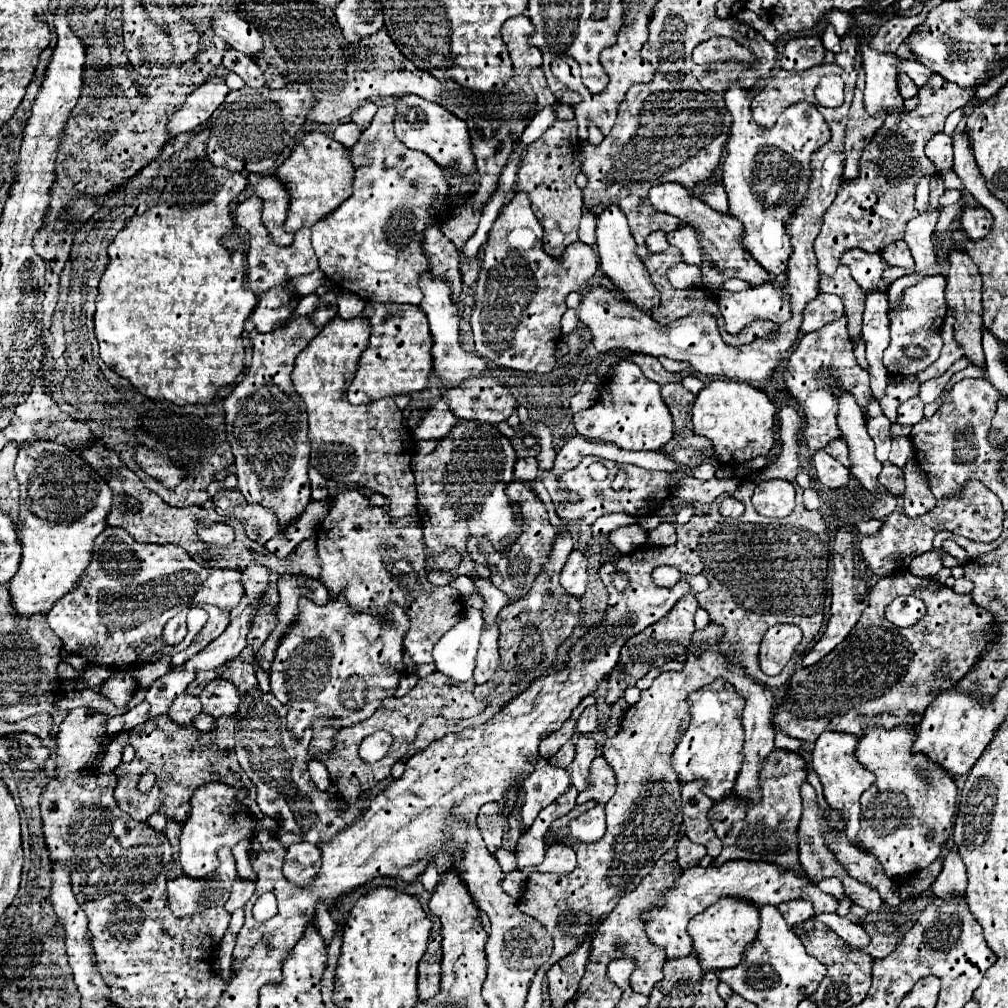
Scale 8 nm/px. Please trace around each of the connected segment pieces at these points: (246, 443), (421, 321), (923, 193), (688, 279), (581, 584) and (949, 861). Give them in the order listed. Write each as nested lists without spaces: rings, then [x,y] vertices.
[[[306,316],[294,318],[286,328],[268,334],[252,330],[252,364],[244,378],[224,398],[226,438],[236,458],[238,490],[246,502],[274,510],[280,530],[286,530],[310,502],[308,414],[302,398],[292,386],[290,374],[296,356],[316,334],[318,328]]]
[[[368,302],[364,314],[370,318],[372,336],[370,344],[360,358],[358,372],[348,388],[348,400],[352,404],[366,404],[368,400],[378,400],[384,396],[412,394],[426,388],[432,370],[432,336],[428,330],[426,314],[412,304],[378,304]]]
[[[924,176],[918,184],[918,190],[916,190],[916,208],[920,212],[924,212],[926,204],[928,204],[928,180],[930,180],[930,176]]]
[[[684,262],[674,264],[668,272],[666,272],[670,284],[678,290],[686,290],[686,288],[700,288],[702,286],[702,276],[700,276],[700,268],[698,266],[688,266]]]
[[[572,550],[562,572],[560,572],[560,584],[570,596],[582,596],[586,592],[588,572],[586,572],[586,558],[582,552]]]
[[[950,850],[944,856],[944,868],[942,868],[940,876],[936,878],[936,882],[930,886],[928,896],[930,898],[942,898],[948,902],[950,898],[954,898],[954,892],[956,892],[956,896],[964,894],[966,882],[968,882],[966,866],[964,866],[960,854],[956,850]]]

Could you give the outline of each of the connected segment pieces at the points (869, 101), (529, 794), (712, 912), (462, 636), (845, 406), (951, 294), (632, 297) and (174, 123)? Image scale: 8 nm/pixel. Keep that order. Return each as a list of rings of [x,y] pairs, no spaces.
[[[860,38],[862,48],[862,64],[866,74],[866,88],[864,88],[864,108],[870,112],[870,116],[878,114],[880,110],[892,114],[892,112],[904,112],[904,100],[898,92],[896,64],[900,58],[896,54],[880,54],[874,48],[870,48],[870,38]]]
[[[546,758],[536,762],[536,770],[522,778],[524,788],[524,804],[522,804],[522,828],[528,830],[542,808],[552,804],[560,794],[564,794],[570,786],[568,770],[552,768]]]
[[[720,898],[708,910],[694,916],[690,920],[688,934],[692,938],[694,956],[698,958],[702,972],[716,972],[716,970],[738,966],[738,962],[742,962],[746,946],[756,940],[758,926],[760,926],[758,906],[738,898]]]
[[[466,608],[460,622],[438,640],[432,650],[438,672],[460,682],[472,678],[480,638],[480,616],[480,610]]]
[[[852,394],[840,396],[838,426],[850,448],[850,472],[860,480],[860,484],[870,494],[876,494],[880,488],[878,474],[882,470],[882,464],[874,456],[874,442],[868,438],[864,414]]]
[[[950,250],[948,254],[948,276],[946,276],[946,302],[948,308],[954,312],[954,338],[958,342],[958,346],[964,350],[964,358],[968,358],[970,364],[976,364],[980,368],[984,368],[984,354],[982,354],[982,310],[980,310],[980,272],[978,266],[972,262],[972,258],[964,252],[958,250]]]
[[[608,206],[600,216],[598,216],[598,226],[596,226],[596,238],[598,238],[598,254],[600,254],[600,270],[606,278],[614,282],[618,290],[624,292],[624,298],[638,306],[640,310],[652,312],[654,308],[660,306],[660,292],[654,288],[648,270],[644,268],[642,260],[634,254],[636,242],[628,230],[626,216],[620,212],[618,206]]]
[[[220,76],[210,78],[206,84],[198,86],[184,102],[184,106],[174,112],[174,116],[168,122],[170,136],[178,136],[180,132],[192,132],[196,126],[206,122],[212,112],[224,102],[230,88],[226,86],[226,80]]]

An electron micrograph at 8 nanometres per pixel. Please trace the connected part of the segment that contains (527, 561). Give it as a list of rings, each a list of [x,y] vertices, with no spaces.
[[[510,482],[506,488],[506,496],[512,502],[520,504],[522,510],[522,534],[516,538],[514,546],[510,546],[510,550],[506,552],[490,552],[488,558],[478,558],[476,554],[472,554],[470,550],[470,558],[474,558],[474,562],[480,560],[480,564],[490,566],[490,580],[494,586],[498,586],[504,594],[510,594],[510,602],[518,602],[518,598],[524,598],[530,592],[530,584],[534,582],[534,578],[538,576],[538,572],[542,570],[542,566],[546,564],[546,558],[550,556],[554,538],[558,536],[556,530],[552,528],[552,524],[548,522],[548,512],[544,502],[536,496],[536,492],[532,490],[532,484],[524,484],[524,482]]]

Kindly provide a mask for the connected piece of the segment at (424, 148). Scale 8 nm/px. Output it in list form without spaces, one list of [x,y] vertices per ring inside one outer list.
[[[412,94],[396,98],[394,106],[396,106],[394,132],[406,148],[428,154],[444,170],[452,168],[452,174],[458,174],[458,176],[474,176],[476,174],[476,162],[474,162],[466,122],[462,122],[454,114],[446,112],[442,106],[432,104],[428,100],[412,96]]]

